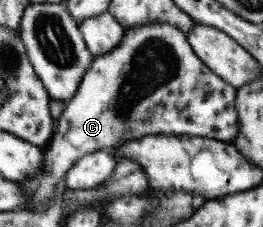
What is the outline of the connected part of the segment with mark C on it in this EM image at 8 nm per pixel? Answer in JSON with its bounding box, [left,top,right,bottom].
[22,22,240,207]

